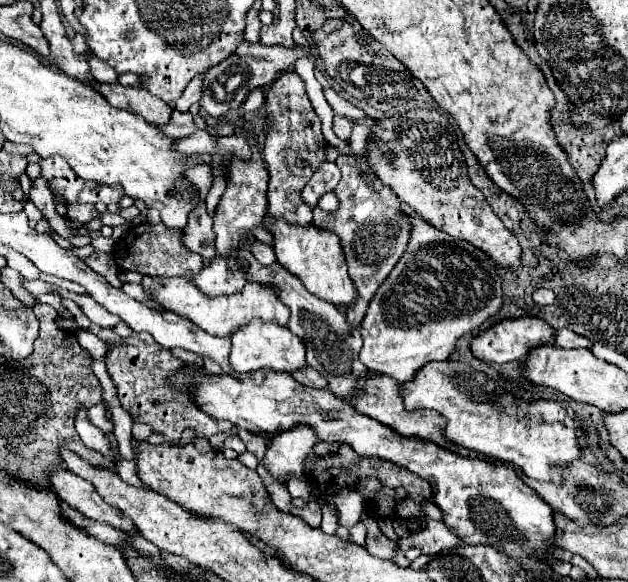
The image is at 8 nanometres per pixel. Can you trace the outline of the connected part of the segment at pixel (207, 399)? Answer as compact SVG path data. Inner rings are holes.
M185 367L177 375L175 383L189 385L189 389L195 391L193 395L195 395L197 405L213 419L227 419L235 427L243 427L259 437L273 439L275 435L281 435L283 431L291 431L291 427L307 425L315 431L315 435L319 435L319 441L349 445L351 449L355 449L357 455L387 459L387 461L397 463L399 467L409 469L411 473L419 475L429 485L433 485L433 503L441 509L445 527L451 529L467 545L495 545L509 557L527 555L527 557L537 557L537 559L545 559L549 553L559 549L555 547L555 543L551 543L551 539L555 539L555 523L553 523L551 505L539 499L539 493L527 487L509 463L489 463L477 457L459 455L451 449L439 447L437 443L431 443L419 437L403 437L397 431L391 431L391 427L383 427L383 423L367 415L361 415L351 405L347 405L343 399L337 399L329 389L303 387L289 373L255 371L255 373L247 373L241 377L231 377L231 375L211 377L211 375L203 375L201 371L193 371L191 367Z

